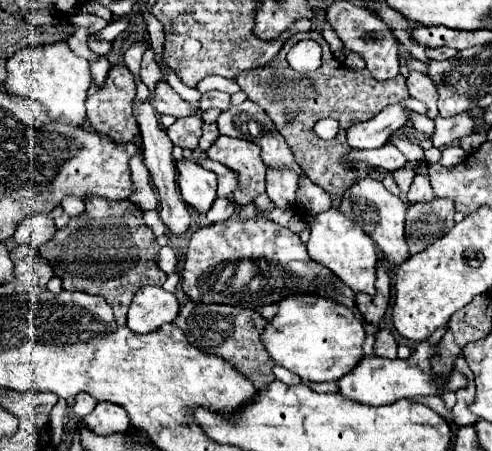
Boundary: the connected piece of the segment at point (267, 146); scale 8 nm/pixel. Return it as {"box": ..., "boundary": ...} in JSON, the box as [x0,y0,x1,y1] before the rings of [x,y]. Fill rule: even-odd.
{"box":[216,101,306,177],"boundary":[[[244,101],[242,105],[232,107],[232,109],[224,111],[224,113],[220,113],[220,117],[218,117],[216,123],[218,123],[218,131],[220,131],[222,135],[238,137],[238,139],[248,139],[248,141],[260,145],[260,147],[262,147],[262,161],[264,161],[268,167],[288,167],[288,169],[296,171],[298,177],[306,177],[304,171],[300,169],[300,165],[296,163],[296,159],[294,159],[294,155],[292,155],[286,139],[276,131],[272,119],[266,115],[266,111],[264,111],[258,103]]]}

